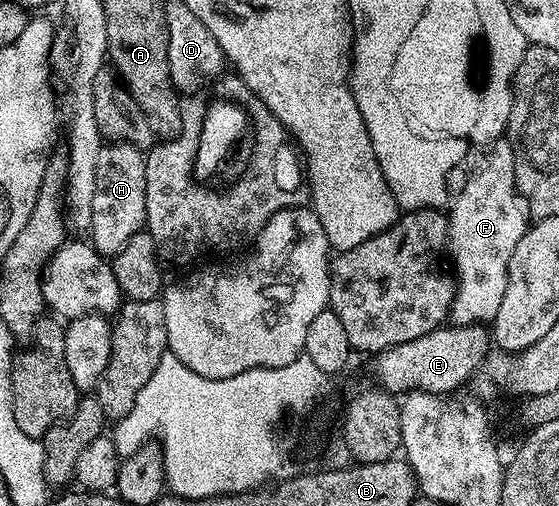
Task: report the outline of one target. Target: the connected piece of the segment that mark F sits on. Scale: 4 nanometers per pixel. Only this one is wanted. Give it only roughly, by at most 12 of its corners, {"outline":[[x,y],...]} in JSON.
{"outline":[[503,137],[448,211],[449,322],[493,324],[530,226]]}

